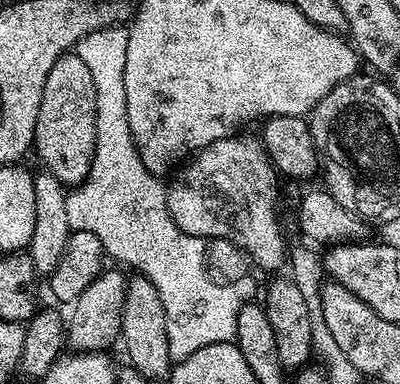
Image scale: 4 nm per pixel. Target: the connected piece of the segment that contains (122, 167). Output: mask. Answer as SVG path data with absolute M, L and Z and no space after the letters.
M120 25L108 26L105 30L91 32L87 37L77 41L75 52L83 64L91 71L91 84L95 84L95 152L91 172L79 186L72 187L66 193L67 224L70 231L91 232L91 236L103 244L106 255L117 262L133 262L134 271L140 272L159 292L163 300L163 312L167 316L167 348L169 361L176 364L187 356L207 348L211 344L233 342L237 337L239 312L248 302L254 301L253 293L257 282L252 273L244 274L239 280L226 282L218 280L211 273L207 261L206 239L196 238L183 232L175 224L167 208L165 192L166 183L158 175L151 173L143 164L137 151L137 145L127 120L127 88L125 87L125 69L127 68L128 33Z

